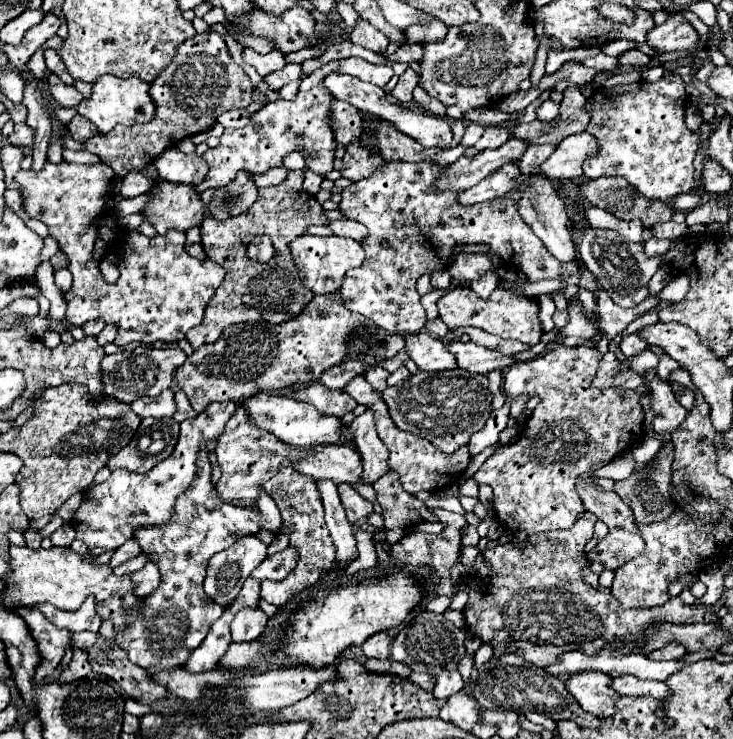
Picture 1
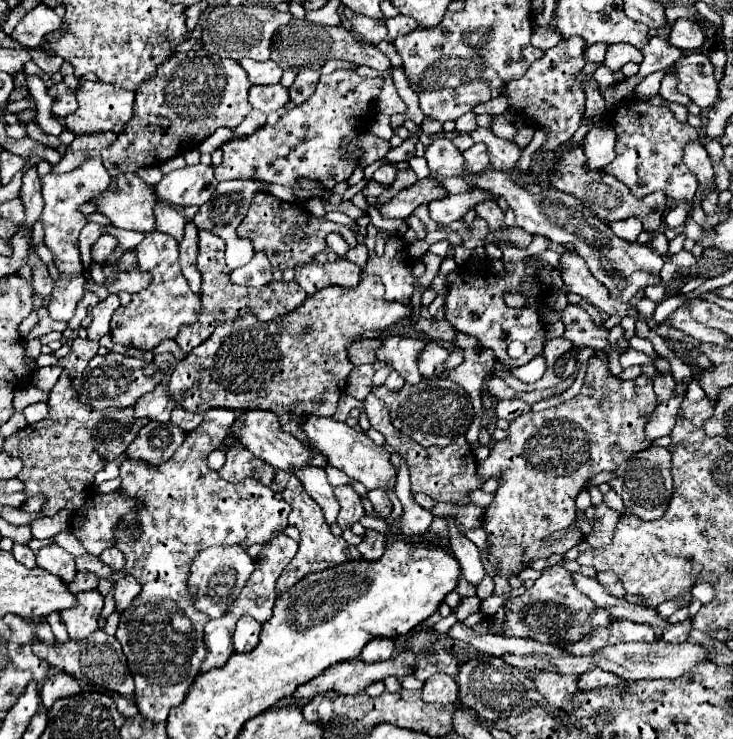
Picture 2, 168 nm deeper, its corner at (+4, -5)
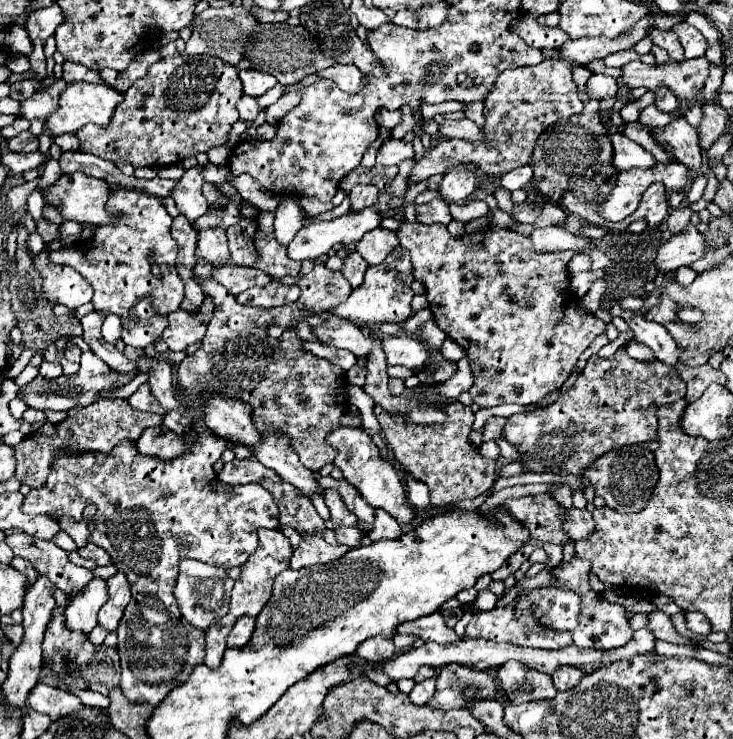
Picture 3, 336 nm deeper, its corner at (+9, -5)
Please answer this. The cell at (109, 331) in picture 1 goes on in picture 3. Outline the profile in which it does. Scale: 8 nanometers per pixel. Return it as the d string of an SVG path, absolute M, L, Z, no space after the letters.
M85 351L85 371L79 371L77 375L61 375L57 379L43 379L37 375L29 385L19 389L19 395L23 401L33 409L53 409L53 411L69 411L73 407L87 407L89 403L95 403L103 391L115 391L119 373L113 371L103 359L93 355L91 351Z

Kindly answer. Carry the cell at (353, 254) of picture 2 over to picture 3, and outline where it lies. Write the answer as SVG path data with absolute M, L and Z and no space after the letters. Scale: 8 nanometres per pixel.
M353 251L343 259L343 269L341 271L353 287L359 287L363 283L363 273L365 273L367 267L369 267L369 263L357 251Z

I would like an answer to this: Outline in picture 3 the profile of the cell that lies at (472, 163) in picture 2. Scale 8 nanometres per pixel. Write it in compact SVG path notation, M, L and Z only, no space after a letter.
M453 169L443 175L439 183L439 193L451 203L465 201L475 191L475 175L469 169Z

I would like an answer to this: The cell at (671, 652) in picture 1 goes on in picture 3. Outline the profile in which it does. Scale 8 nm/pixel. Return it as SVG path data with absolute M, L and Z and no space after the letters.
M685 613L685 623L687 623L687 631L691 635L707 635L709 633L709 621L701 613Z

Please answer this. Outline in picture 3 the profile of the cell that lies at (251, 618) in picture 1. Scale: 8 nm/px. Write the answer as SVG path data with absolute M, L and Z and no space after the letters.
M241 617L237 619L237 623L233 625L229 637L227 637L227 647L243 647L249 639L251 633L255 629L255 617Z

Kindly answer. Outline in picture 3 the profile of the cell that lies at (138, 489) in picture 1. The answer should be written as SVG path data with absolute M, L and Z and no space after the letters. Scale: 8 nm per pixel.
M89 505L85 511L83 511L83 519L81 521L73 521L69 517L65 519L59 519L59 527L77 543L77 547L85 547L89 543L89 535L91 535L91 519L95 515L95 507Z

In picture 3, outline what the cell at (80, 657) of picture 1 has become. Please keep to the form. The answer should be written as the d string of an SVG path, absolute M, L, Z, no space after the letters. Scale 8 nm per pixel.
M39 683L33 687L29 695L29 707L39 713L47 713L53 721L77 711L81 707L81 701L71 691L65 691L61 687L51 687L45 683Z

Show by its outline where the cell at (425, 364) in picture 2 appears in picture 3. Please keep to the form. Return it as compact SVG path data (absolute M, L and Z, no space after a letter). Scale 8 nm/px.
M385 337L383 349L389 365L405 365L411 369L425 367L431 357L425 343L415 337Z

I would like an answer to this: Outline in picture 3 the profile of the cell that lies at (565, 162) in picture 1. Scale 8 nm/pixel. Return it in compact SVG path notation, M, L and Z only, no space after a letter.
M611 133L609 141L613 143L613 167L631 169L631 167L653 167L655 159L639 143L631 141L623 133Z

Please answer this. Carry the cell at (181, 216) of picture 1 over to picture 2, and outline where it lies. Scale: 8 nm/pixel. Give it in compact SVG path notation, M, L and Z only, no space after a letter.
M124 173L118 177L112 177L110 185L92 199L96 205L96 211L102 213L110 225L118 229L130 229L130 231L140 231L140 233L150 233L154 231L154 203L158 201L154 189L146 181L142 181L136 173Z

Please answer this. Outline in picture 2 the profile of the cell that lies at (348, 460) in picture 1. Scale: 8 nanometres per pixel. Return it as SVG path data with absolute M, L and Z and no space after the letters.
M252 409L252 411L246 411L238 417L238 421L242 423L242 427L236 431L240 443L244 443L244 447L258 459L270 463L272 467L278 467L278 469L284 469L284 471L290 471L294 467L306 467L308 465L308 459L310 459L310 453L306 451L306 447L302 447L302 443L298 443L298 439L294 439L292 435L286 435L282 429L280 429L280 423L278 423L278 417L270 411L260 411L260 409Z

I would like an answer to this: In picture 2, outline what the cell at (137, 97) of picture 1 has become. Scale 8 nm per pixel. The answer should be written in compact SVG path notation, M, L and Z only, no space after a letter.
M84 81L84 85L76 91L78 109L64 119L64 127L76 135L84 133L98 133L98 131L122 131L124 123L130 121L132 107L134 107L134 91L126 91L122 87L104 85L104 83L92 83Z

